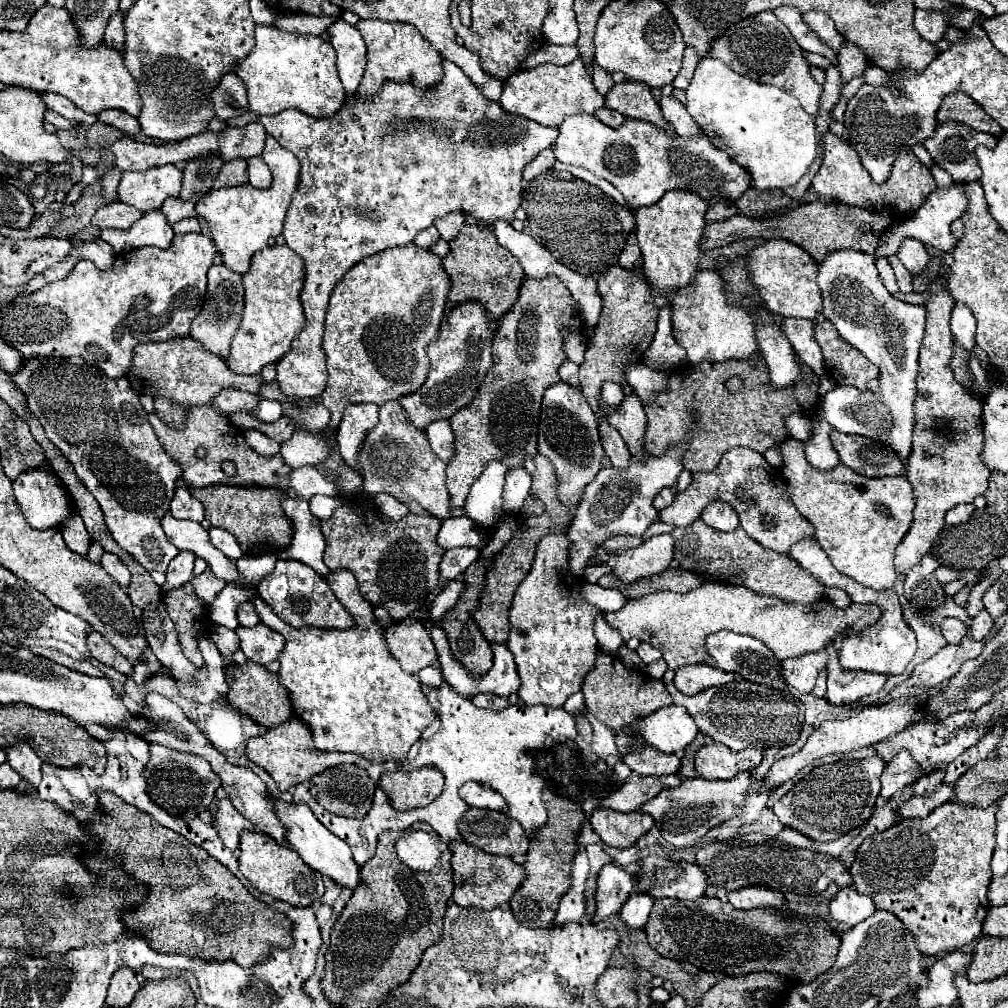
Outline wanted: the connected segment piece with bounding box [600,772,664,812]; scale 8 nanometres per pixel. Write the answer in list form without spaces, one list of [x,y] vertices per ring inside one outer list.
[[[632,772],[616,792],[612,792],[604,802],[600,802],[600,806],[614,808],[618,812],[634,812],[634,810],[640,810],[642,804],[646,804],[648,800],[658,796],[658,792],[662,788],[664,786],[662,786],[660,778],[638,776],[636,772]]]

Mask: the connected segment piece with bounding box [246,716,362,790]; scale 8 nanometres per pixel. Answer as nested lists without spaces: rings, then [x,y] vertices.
[[[292,716],[290,720],[270,728],[264,736],[252,738],[246,746],[246,754],[252,762],[262,766],[274,778],[274,782],[278,784],[280,790],[288,790],[290,786],[294,786],[298,782],[306,782],[314,774],[318,774],[318,772],[322,772],[330,766],[336,766],[336,764],[342,764],[342,762],[354,762],[354,764],[362,762],[362,756],[344,754],[344,752],[340,754],[340,752],[316,750],[314,742],[312,742],[312,736],[310,736],[310,730],[302,724],[302,720],[298,720],[298,716]]]

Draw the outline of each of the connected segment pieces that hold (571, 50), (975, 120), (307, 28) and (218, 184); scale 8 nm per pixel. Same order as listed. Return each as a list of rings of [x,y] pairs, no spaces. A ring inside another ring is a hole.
[[[544,46],[532,56],[528,56],[522,62],[522,68],[532,68],[542,62],[554,62],[554,64],[568,64],[578,56],[576,46]]]
[[[952,92],[944,96],[940,108],[938,108],[938,122],[956,120],[962,124],[970,124],[972,128],[980,132],[988,132],[992,136],[1000,136],[1002,128],[964,92]]]
[[[288,14],[278,16],[274,22],[278,28],[286,32],[306,32],[314,36],[322,36],[326,32],[326,26],[332,24],[332,16],[312,16],[312,14]]]
[[[234,158],[230,162],[226,162],[218,174],[218,178],[214,180],[212,188],[230,188],[230,186],[242,186],[248,182],[248,164],[242,158]]]

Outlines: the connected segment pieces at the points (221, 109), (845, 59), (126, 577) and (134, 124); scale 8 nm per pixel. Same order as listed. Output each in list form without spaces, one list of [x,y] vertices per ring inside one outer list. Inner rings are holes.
[[[234,72],[224,74],[218,88],[212,92],[212,102],[216,116],[222,120],[230,120],[248,112],[246,84],[242,84]]]
[[[844,42],[838,52],[838,68],[840,68],[842,80],[850,82],[852,78],[862,76],[866,66],[868,66],[868,62],[866,62],[864,54],[860,52],[860,48],[852,42]]]
[[[104,552],[100,564],[102,564],[102,568],[104,568],[110,576],[116,578],[116,582],[118,582],[122,588],[128,588],[128,584],[130,584],[130,570],[126,568],[126,564],[124,564],[116,554]]]
[[[102,110],[98,114],[98,120],[104,122],[104,124],[110,124],[110,126],[114,126],[114,128],[118,128],[118,130],[130,134],[130,136],[134,136],[134,134],[140,132],[138,118],[122,112],[122,110]]]

